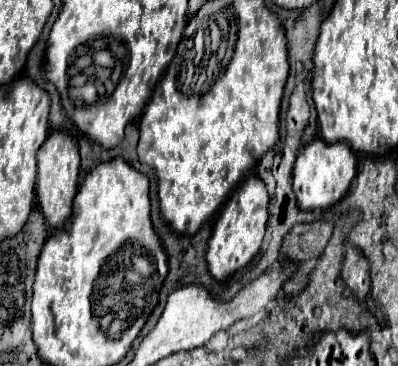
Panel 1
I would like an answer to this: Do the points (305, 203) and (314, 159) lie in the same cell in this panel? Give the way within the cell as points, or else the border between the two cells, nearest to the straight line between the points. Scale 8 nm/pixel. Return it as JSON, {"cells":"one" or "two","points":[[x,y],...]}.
{"cells":"one","points":[[310,199],[321,178]]}

